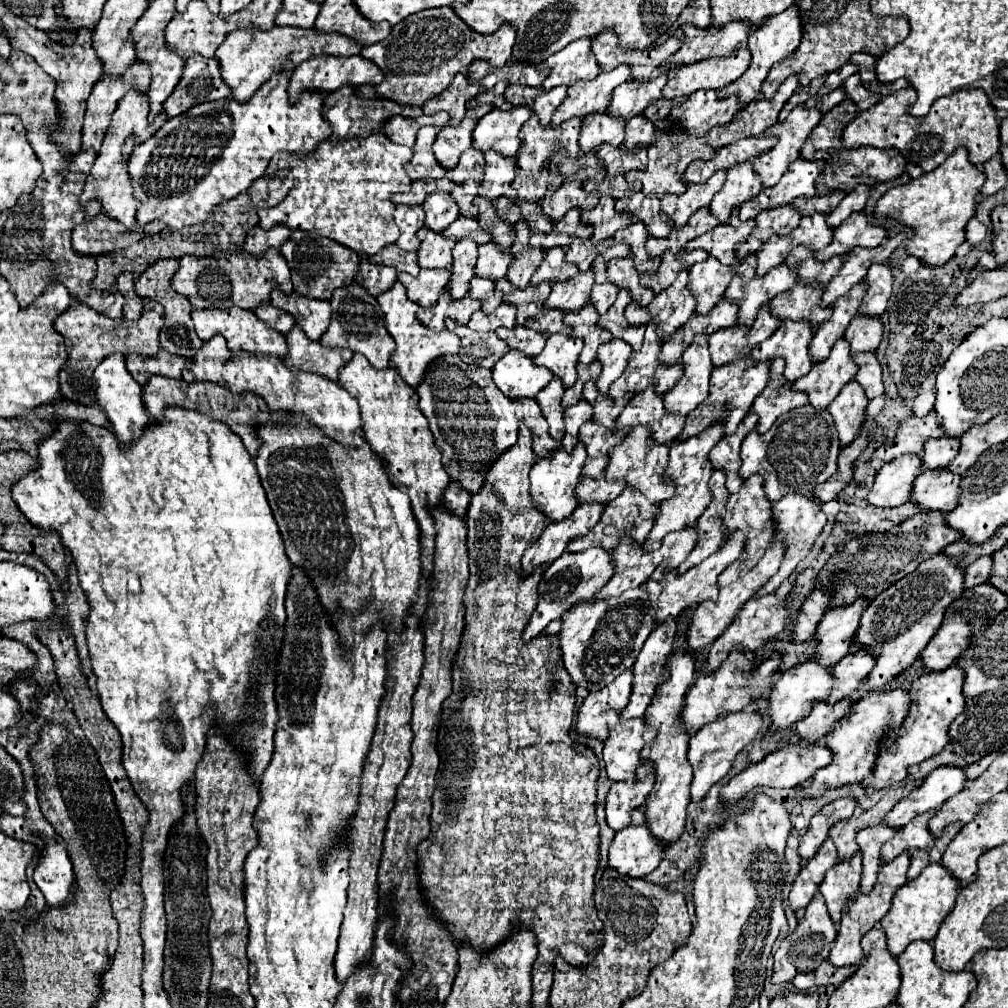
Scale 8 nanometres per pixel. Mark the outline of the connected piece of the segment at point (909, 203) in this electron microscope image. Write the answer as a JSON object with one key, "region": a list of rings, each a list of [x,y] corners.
{"region":[[[957,148],[941,166],[933,172],[925,172],[907,184],[887,190],[875,208],[877,216],[889,216],[915,228],[915,238],[907,244],[907,254],[921,258],[929,266],[943,266],[955,256],[959,244],[965,242],[965,226],[975,216],[981,186],[985,184],[985,172],[969,162],[969,152]]]}

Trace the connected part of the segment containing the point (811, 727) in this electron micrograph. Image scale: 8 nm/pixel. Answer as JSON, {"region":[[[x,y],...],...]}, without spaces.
{"region":[[[849,698],[835,702],[835,704],[829,704],[825,700],[815,702],[811,714],[807,718],[803,718],[801,722],[797,722],[795,730],[801,736],[801,740],[807,744],[821,742],[833,730],[835,722],[843,720],[851,712],[851,706],[853,706],[853,702]]]}

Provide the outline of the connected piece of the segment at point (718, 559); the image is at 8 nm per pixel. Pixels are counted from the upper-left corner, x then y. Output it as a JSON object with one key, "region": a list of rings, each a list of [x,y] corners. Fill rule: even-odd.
{"region":[[[737,532],[737,534],[729,536],[729,538],[725,540],[725,544],[723,544],[715,554],[711,554],[705,562],[701,562],[699,566],[687,570],[685,574],[677,574],[677,572],[665,574],[663,580],[661,580],[661,594],[659,594],[659,598],[657,598],[657,608],[655,608],[657,618],[655,618],[655,622],[661,624],[667,616],[677,618],[685,608],[695,608],[695,606],[697,606],[699,602],[703,602],[703,600],[709,600],[709,598],[713,600],[713,598],[717,598],[717,590],[719,590],[717,578],[719,578],[719,574],[721,574],[731,562],[735,562],[735,560],[743,554],[743,546],[745,546],[745,534]]]}

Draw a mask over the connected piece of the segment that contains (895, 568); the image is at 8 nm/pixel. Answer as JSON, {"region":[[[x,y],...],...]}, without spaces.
{"region":[[[937,510],[921,512],[919,516],[913,516],[893,526],[889,532],[883,532],[883,534],[873,532],[873,534],[865,534],[865,536],[849,540],[819,570],[817,582],[821,588],[827,588],[835,594],[831,600],[831,606],[853,604],[859,596],[875,598],[885,588],[893,586],[903,576],[911,574],[923,560],[931,558],[933,554],[943,552],[943,548],[955,540],[961,540],[961,534],[945,526],[945,514]]]}

